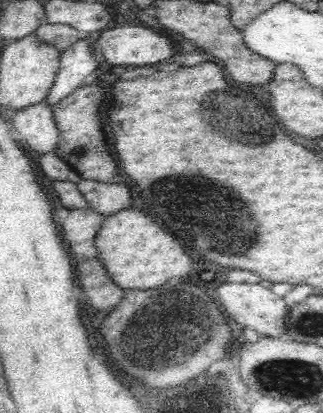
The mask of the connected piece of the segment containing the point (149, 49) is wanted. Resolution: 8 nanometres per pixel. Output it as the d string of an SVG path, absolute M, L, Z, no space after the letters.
M140 25L108 29L100 35L97 45L110 65L129 68L166 63L178 53L178 47L170 37Z

